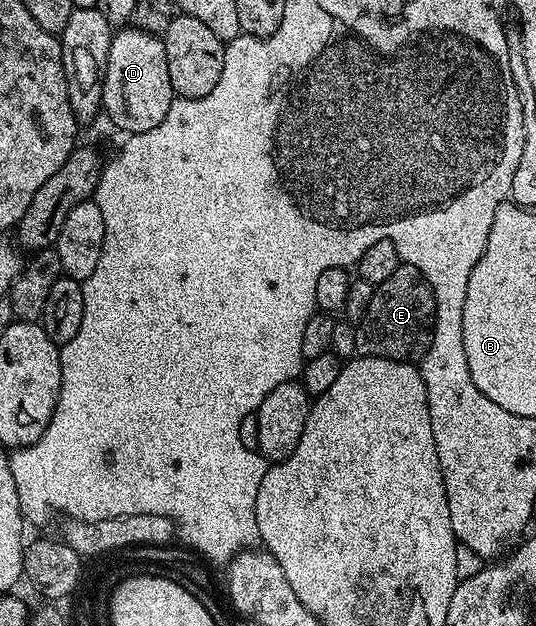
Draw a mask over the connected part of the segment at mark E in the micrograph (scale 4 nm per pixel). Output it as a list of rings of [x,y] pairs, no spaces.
[[[401,265],[397,269],[397,273],[393,273],[393,277],[389,277],[389,281],[381,281],[376,286],[373,293],[373,301],[369,301],[369,309],[363,314],[361,322],[358,324],[355,333],[355,349],[359,355],[372,355],[373,357],[385,357],[393,361],[401,361],[402,363],[415,363],[422,360],[423,354],[431,348],[431,329],[435,325],[435,298],[433,297],[433,289],[425,281],[423,274],[416,267]]]

